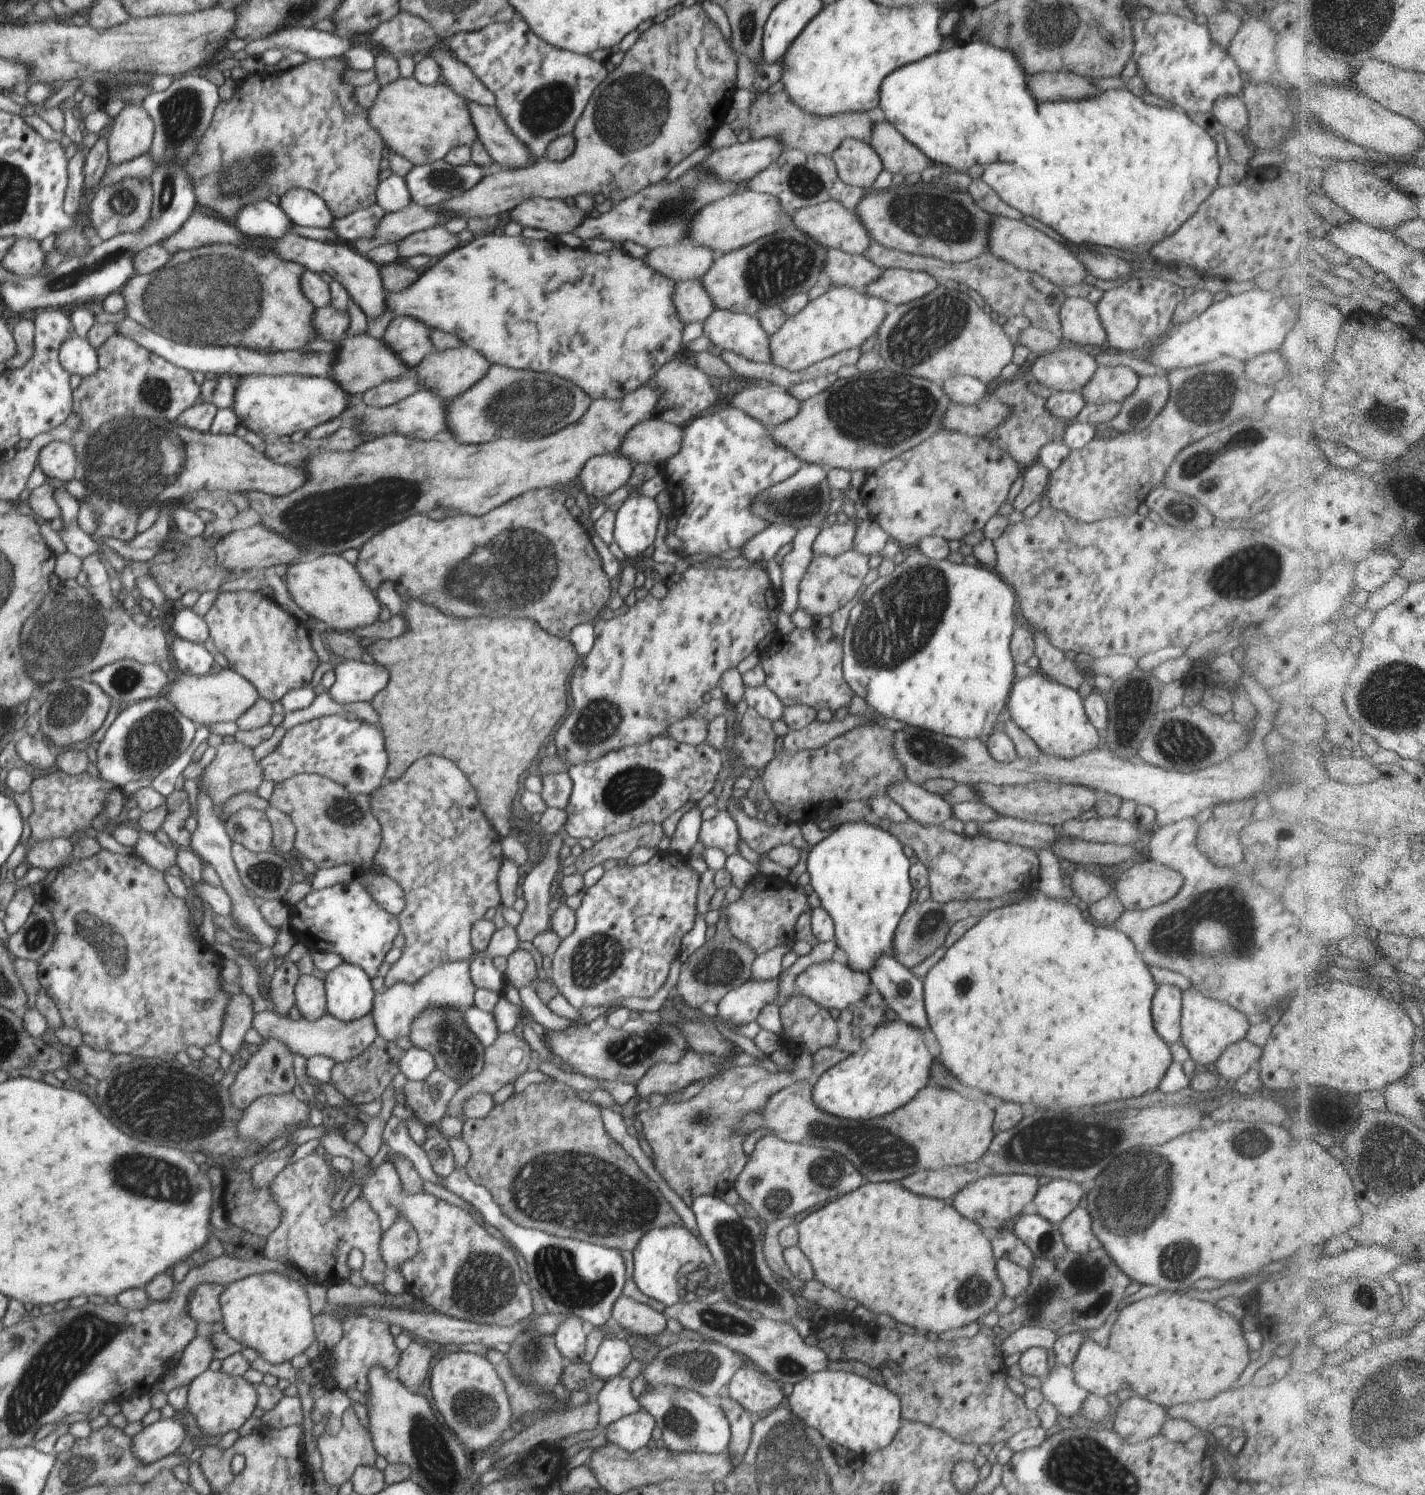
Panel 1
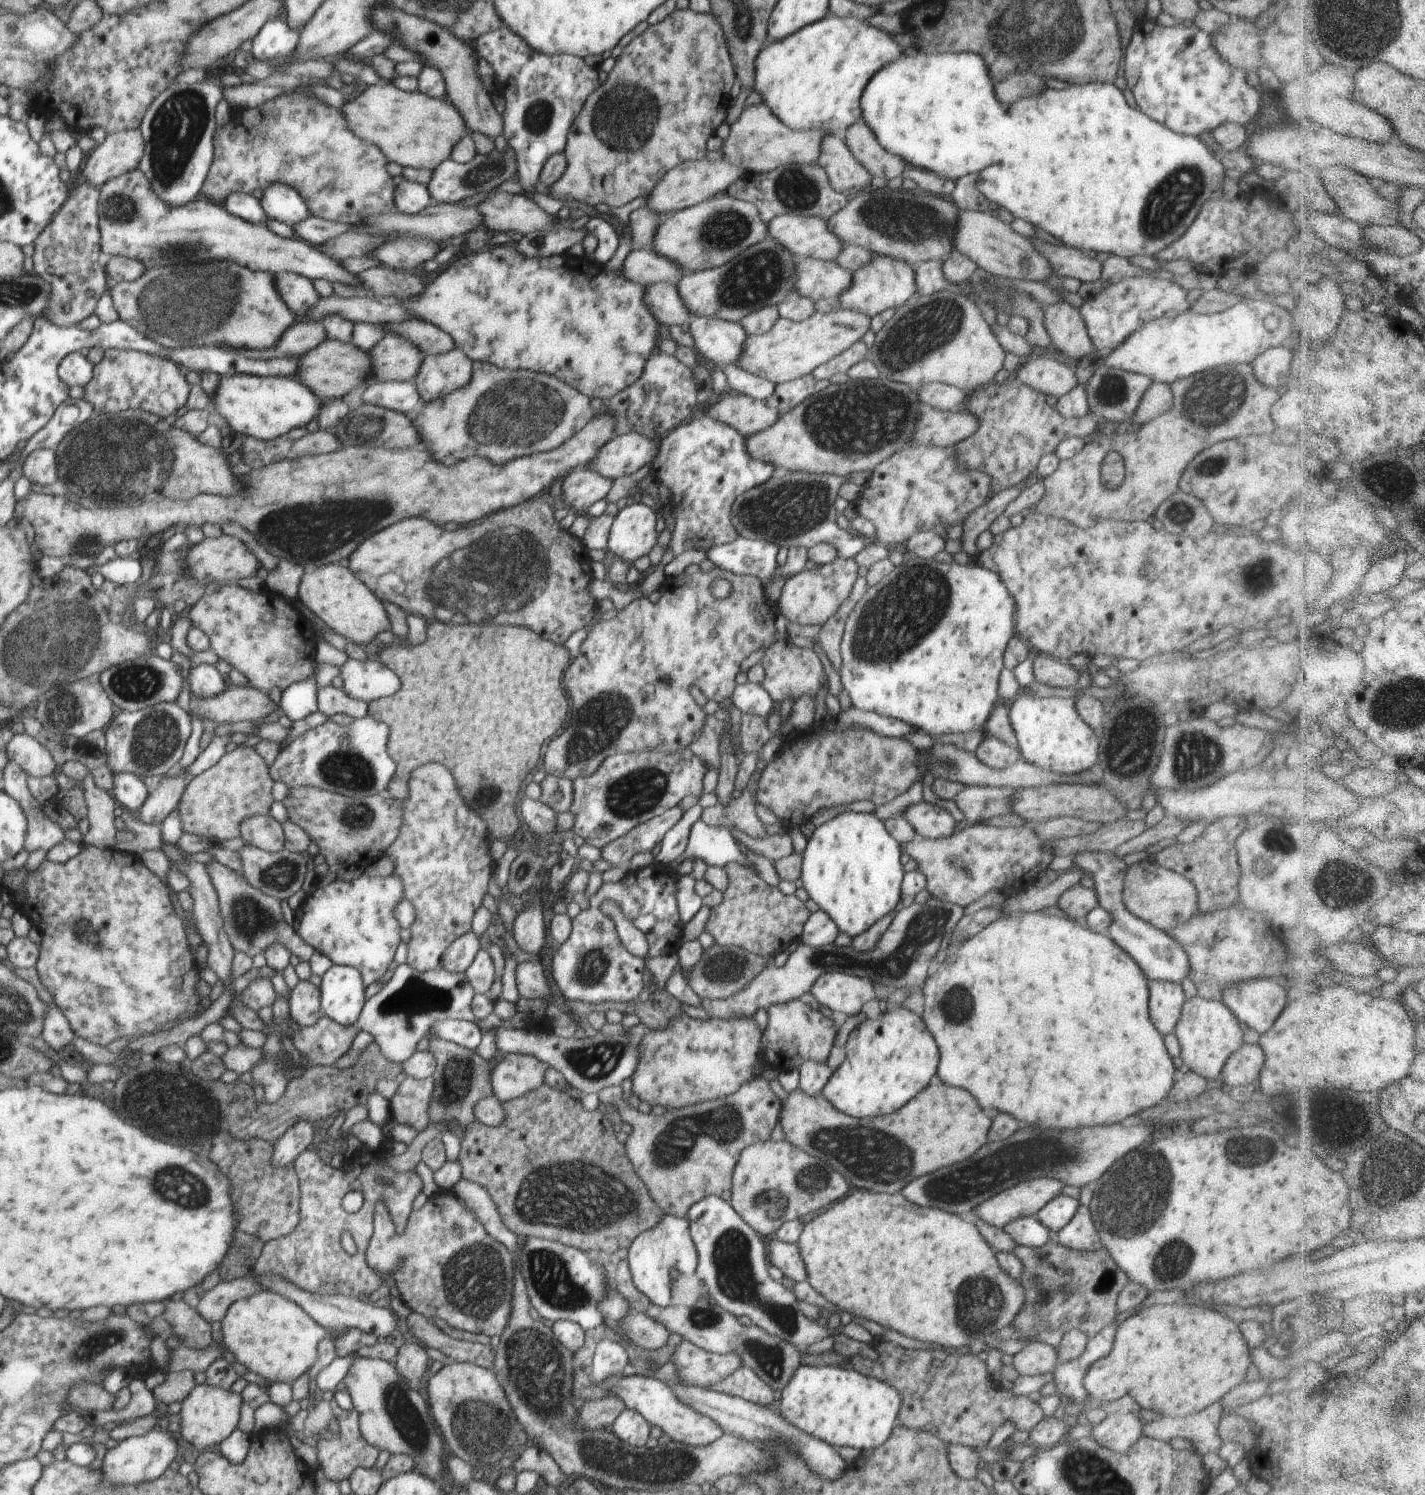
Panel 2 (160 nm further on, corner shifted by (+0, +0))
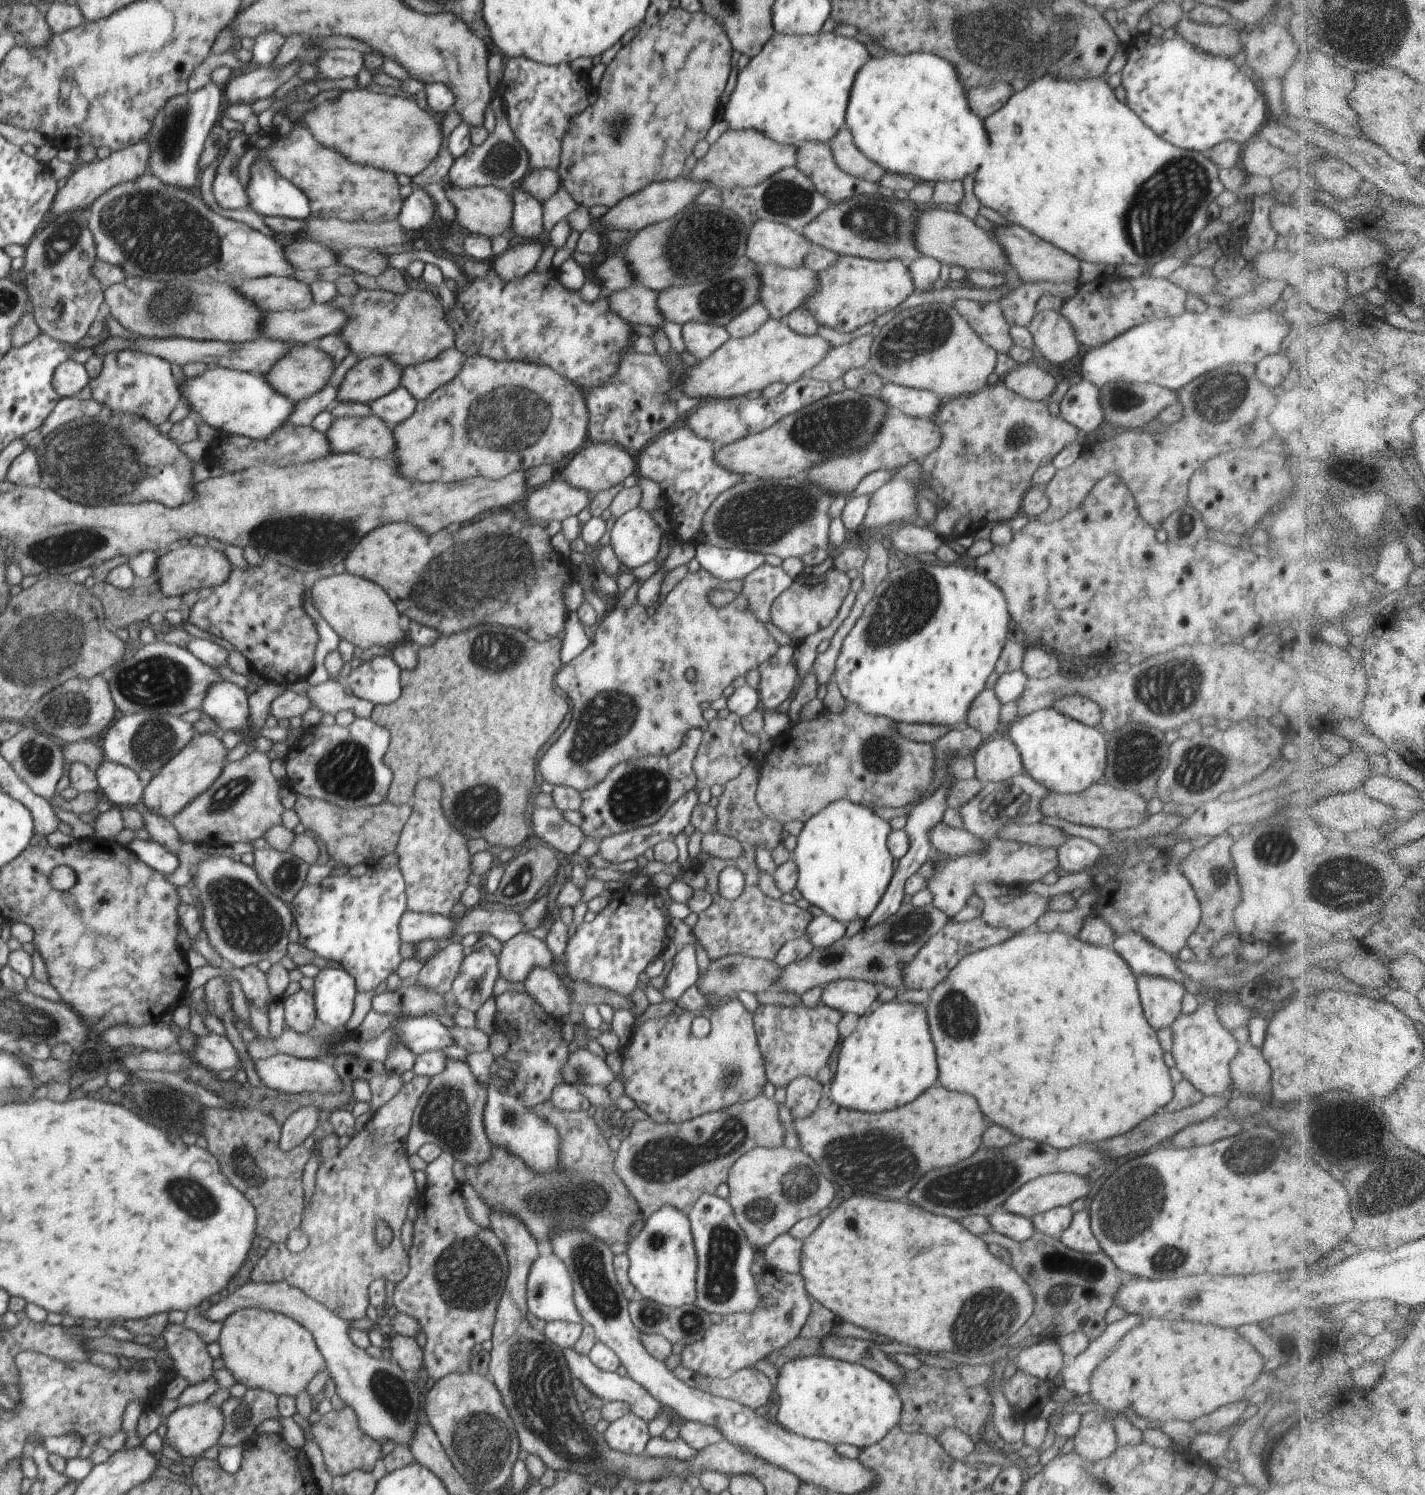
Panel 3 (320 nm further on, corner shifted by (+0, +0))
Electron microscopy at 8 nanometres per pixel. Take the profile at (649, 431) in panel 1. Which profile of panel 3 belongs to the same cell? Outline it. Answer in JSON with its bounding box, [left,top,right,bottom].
[557,441,637,496]

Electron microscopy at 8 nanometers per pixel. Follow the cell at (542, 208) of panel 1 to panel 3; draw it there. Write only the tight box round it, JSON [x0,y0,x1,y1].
[443,180,514,238]

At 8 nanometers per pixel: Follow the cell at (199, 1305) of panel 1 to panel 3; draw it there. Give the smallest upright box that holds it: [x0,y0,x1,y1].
[203,1282,420,1446]

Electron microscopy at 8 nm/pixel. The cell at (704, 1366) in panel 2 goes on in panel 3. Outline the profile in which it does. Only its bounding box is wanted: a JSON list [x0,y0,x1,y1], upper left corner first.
[681,1266,812,1379]

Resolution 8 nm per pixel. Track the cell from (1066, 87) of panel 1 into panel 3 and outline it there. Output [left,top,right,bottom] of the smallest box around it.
[966,80,1015,120]

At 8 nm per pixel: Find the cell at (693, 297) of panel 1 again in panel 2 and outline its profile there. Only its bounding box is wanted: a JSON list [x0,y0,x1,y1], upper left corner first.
[643,281,693,327]

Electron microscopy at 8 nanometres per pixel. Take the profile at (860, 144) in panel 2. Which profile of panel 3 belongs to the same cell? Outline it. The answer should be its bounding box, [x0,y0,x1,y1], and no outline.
[828,126,887,183]

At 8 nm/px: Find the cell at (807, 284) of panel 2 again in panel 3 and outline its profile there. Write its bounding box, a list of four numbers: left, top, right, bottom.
[758,266,820,319]

